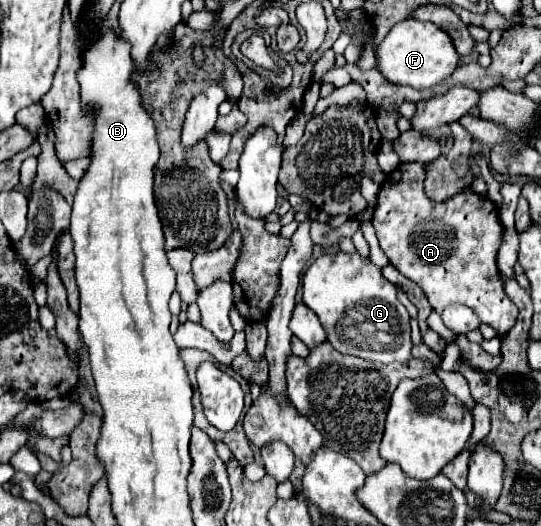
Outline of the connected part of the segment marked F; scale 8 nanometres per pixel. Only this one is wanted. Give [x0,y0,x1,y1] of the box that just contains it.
[376,19,460,89]

